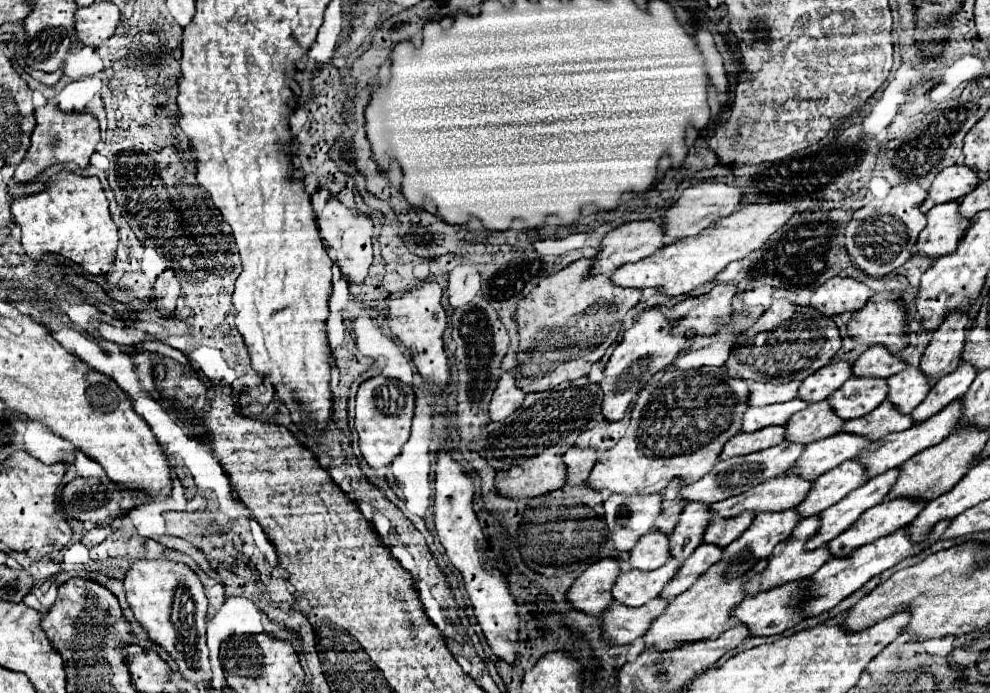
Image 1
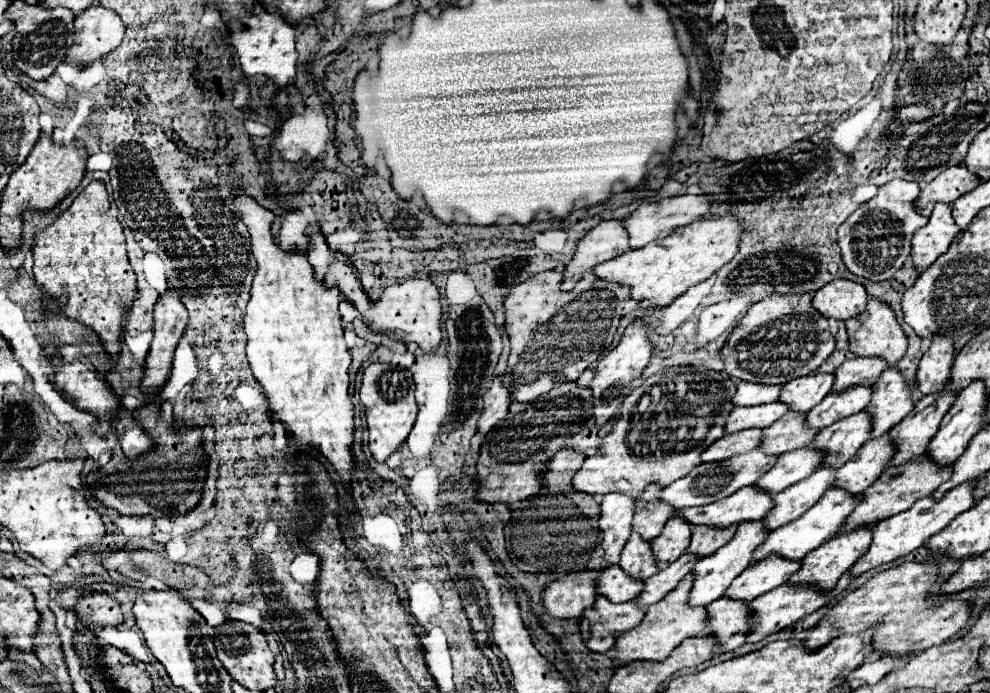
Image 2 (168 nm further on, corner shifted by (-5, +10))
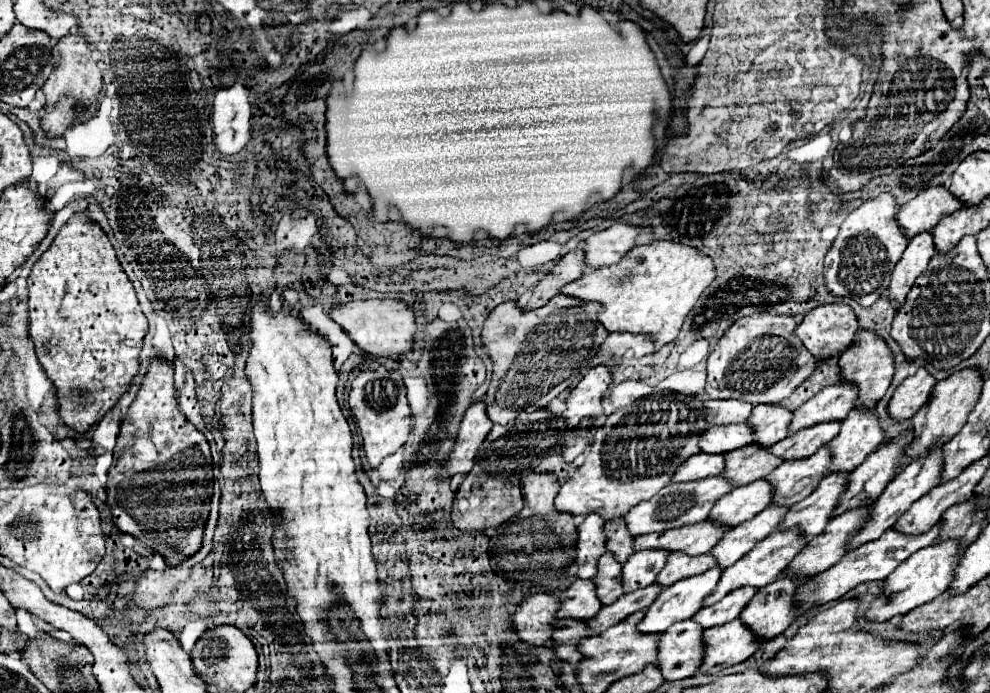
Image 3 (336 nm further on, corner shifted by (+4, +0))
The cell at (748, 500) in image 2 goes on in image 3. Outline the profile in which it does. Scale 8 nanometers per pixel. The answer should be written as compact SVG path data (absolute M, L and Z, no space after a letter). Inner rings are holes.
M693 523L693 527L677 527L665 533L649 533L639 535L635 539L635 551L639 549L667 549L667 551L683 551L687 555L703 555L709 553L721 535L731 531L729 527L717 527L717 523Z

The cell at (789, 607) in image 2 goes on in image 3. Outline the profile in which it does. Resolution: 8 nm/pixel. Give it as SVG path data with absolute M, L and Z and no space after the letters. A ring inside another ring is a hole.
M733 619L723 623L721 627L713 627L705 631L705 657L699 673L719 673L725 667L741 663L749 659L765 641L757 639L745 623Z

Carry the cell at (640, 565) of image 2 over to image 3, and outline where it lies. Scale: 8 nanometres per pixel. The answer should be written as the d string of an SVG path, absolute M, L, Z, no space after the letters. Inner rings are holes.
M601 555L599 559L599 571L595 575L595 585L597 585L597 597L601 599L603 605L611 605L623 595L623 583L621 583L621 563L609 555Z

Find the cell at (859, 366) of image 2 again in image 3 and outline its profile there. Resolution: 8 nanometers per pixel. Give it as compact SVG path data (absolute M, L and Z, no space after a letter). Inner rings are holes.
M835 383L823 387L817 395L813 395L807 403L803 403L791 421L789 433L795 433L803 427L823 423L823 421L841 421L855 407L857 401L857 385L855 383Z

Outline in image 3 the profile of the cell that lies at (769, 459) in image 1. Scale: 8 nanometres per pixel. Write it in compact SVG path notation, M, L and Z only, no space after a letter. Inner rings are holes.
M721 475L697 479L693 483L669 483L653 499L641 501L639 505L635 505L625 515L625 521L627 521L631 535L635 535L635 537L643 535L643 533L653 533L653 531L661 533L661 531L667 531L673 527L699 523L699 521L707 519L709 511L713 509L713 503L717 503L717 499L721 499L721 495L727 495L733 489L735 489L735 483L729 483L729 479L725 479Z

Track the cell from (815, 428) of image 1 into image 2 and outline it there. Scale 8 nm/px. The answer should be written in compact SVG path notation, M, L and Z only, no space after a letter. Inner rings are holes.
M786 413L786 417L780 417L774 425L762 429L762 439L758 449L766 455L782 455L792 449L800 449L810 445L816 437L816 429L806 429L802 425L806 421L804 417L798 417L798 413Z

